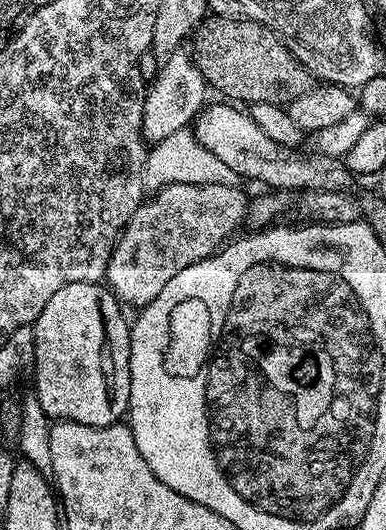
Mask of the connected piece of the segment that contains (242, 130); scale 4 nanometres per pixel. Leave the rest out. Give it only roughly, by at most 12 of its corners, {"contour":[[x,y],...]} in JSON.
{"contour":[[211,101],[192,133],[239,179],[345,191],[343,159],[276,144],[245,109]]}

